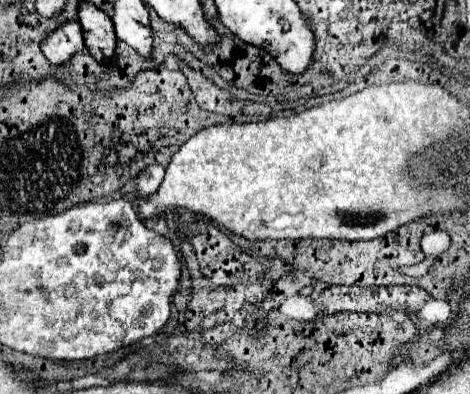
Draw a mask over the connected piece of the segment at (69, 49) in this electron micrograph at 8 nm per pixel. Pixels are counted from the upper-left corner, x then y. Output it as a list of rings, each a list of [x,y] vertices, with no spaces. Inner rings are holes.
[[[67,21],[47,33],[47,37],[39,43],[43,55],[53,63],[53,65],[63,65],[69,61],[71,55],[81,51],[83,45],[83,35],[79,29],[77,21]]]

